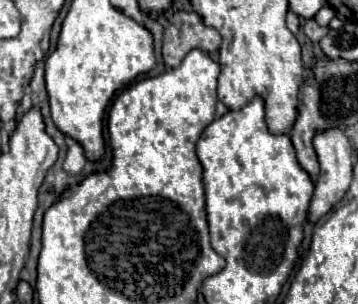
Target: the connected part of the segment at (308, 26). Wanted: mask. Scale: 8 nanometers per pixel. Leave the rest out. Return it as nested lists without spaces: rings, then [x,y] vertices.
[[[312,18],[306,20],[306,24],[304,24],[304,32],[306,32],[306,36],[308,36],[312,42],[318,42],[320,38],[324,38],[324,36],[328,34],[328,30],[330,30],[330,28],[322,28],[322,26],[318,26]]]

